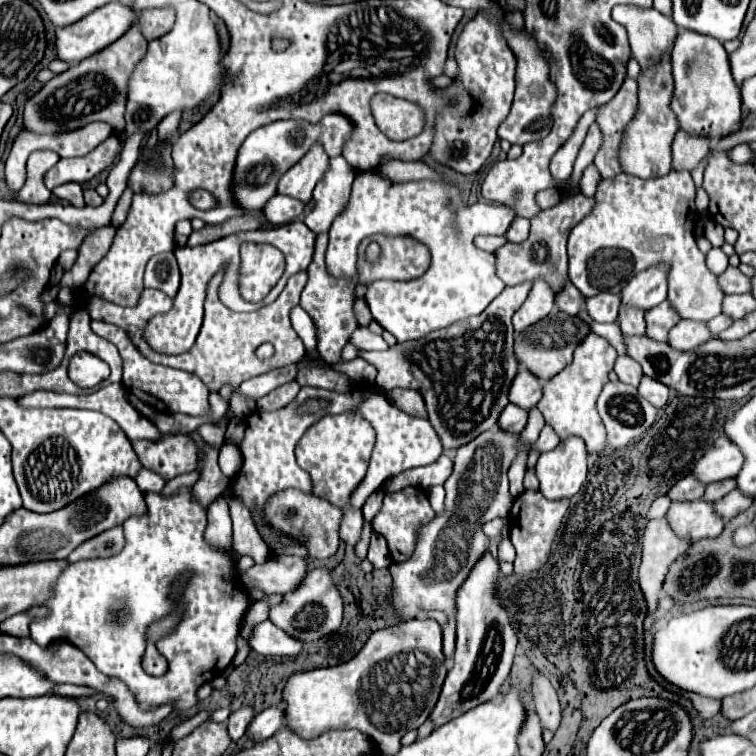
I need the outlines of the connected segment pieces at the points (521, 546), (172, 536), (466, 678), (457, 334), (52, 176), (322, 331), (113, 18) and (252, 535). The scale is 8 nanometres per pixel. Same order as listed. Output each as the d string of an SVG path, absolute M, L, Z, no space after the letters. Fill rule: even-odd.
M524 491L514 499L514 505L510 509L508 521L510 521L510 541L516 547L516 559L514 559L514 573L530 573L536 571L548 561L550 547L554 543L556 531L564 519L564 513L568 511L568 499L560 501L548 501L542 497L540 491Z
M180 487L174 495L164 495L164 493L146 493L144 495L146 499L146 513L144 515L134 515L130 517L128 521L124 521L124 531L126 531L126 547L122 549L122 553L118 553L116 557L108 557L108 559L92 559L92 561L78 561L74 565L68 565L58 581L56 581L56 591L44 601L44 603L52 603L52 617L34 617L34 635L32 639L38 639L42 643L46 641L68 641L72 645L76 645L78 649L82 649L90 659L92 663L98 667L98 671L102 671L104 675L110 675L110 677L120 677L122 681L126 681L130 685L130 689L136 689L136 699L138 703L144 707L144 709L150 709L150 707L158 707L162 703L176 703L176 709L188 709L192 705L196 705L196 689L206 683L206 681L212 681L214 677L222 675L224 669L232 663L234 655L236 655L236 639L238 639L238 633L240 633L240 625L242 625L242 619L250 607L250 599L248 599L248 591L244 587L244 583L236 577L236 559L234 555L228 551L228 549L220 549L220 547L214 547L210 545L206 539L204 539L204 529L206 529L206 509L196 501L196 497L192 495L192 487ZM176 609L180 609L180 621L176 623L176 627L166 633L164 637L160 637L156 641L156 647L158 651L168 659L168 671L166 675L162 677L150 677L144 673L144 669L140 667L140 661L142 661L142 655L144 655L144 649L146 649L146 643L148 643L148 627L168 615L172 615Z
M486 553L486 557L482 557L476 563L476 569L472 569L472 573L468 575L468 581L464 581L464 585L460 587L460 593L456 597L458 613L456 613L454 667L448 671L440 699L430 715L434 729L470 711L472 707L496 697L512 669L518 641L508 621L508 615L504 613L504 609L500 609L500 605L496 605L494 597L496 577L498 577L498 563L492 559L490 553Z
M532 285L506 287L476 319L458 321L430 333L424 339L394 345L386 351L360 353L360 357L378 369L376 385L380 389L418 389L426 403L428 421L446 451L458 449L476 439L480 433L496 427L500 413L508 405L508 391L518 373L514 329L510 319L524 303L530 287Z
M112 133L104 143L100 143L96 149L92 149L88 155L74 157L74 159L60 159L44 175L44 184L52 191L54 187L68 183L68 181L84 183L84 181L92 179L94 175L98 175L100 171L104 171L104 167L108 167L114 161L114 157L120 153L120 149L122 149L120 135Z
M328 233L316 236L316 251L312 265L308 267L308 283L302 291L300 307L314 319L318 327L318 353L328 365L342 363L342 347L350 341L352 333L358 329L358 323L352 313L354 303L354 283L348 283L344 279L334 279L326 271L325 254L328 245Z
M120 1L108 3L96 11L92 11L84 21L78 21L76 25L70 25L68 29L58 29L58 59L64 59L72 65L78 61L92 57L92 53L98 53L118 41L134 23L138 21L138 13L132 7L122 5Z
M224 493L228 503L230 503L230 517L234 523L234 535L232 535L232 549L238 551L238 555L250 555L256 563L264 563L270 553L268 549L264 549L264 541L260 541L260 533L252 521L252 515L248 513L248 509L244 509L244 505L240 505L240 501L236 501L236 497L232 497L232 493Z

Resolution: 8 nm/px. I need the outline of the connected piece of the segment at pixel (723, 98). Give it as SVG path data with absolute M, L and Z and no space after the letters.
M680 31L676 45L672 49L672 75L674 75L674 95L670 109L674 111L682 131L706 137L710 141L720 141L736 133L742 125L742 95L736 85L724 45L712 37L700 33Z

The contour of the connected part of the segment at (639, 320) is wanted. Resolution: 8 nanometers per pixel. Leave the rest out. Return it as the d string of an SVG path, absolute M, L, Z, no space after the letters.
M624 305L620 307L620 329L624 335L646 335L646 321L644 321L644 313L640 313L640 309L632 309L632 313L622 313Z

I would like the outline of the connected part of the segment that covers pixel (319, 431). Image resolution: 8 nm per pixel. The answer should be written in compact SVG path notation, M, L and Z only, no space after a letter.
M344 413L344 415L326 415L320 423L312 425L304 437L296 445L296 459L312 477L316 485L316 495L330 501L336 507L344 509L344 501L348 501L348 493L356 489L358 481L362 481L368 469L368 457L374 445L372 427L360 417L360 413Z

